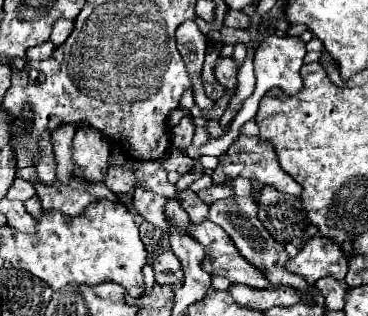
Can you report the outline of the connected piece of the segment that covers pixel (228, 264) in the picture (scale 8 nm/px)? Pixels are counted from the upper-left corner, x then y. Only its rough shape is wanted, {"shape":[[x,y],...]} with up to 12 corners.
{"shape":[[216,223],[194,225],[208,275],[256,289],[272,287]]}

